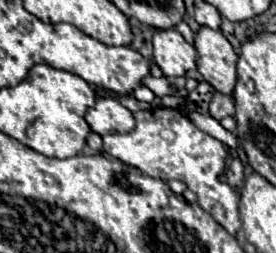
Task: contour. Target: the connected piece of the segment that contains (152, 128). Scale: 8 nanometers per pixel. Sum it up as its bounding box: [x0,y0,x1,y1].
[104,108,240,236]

